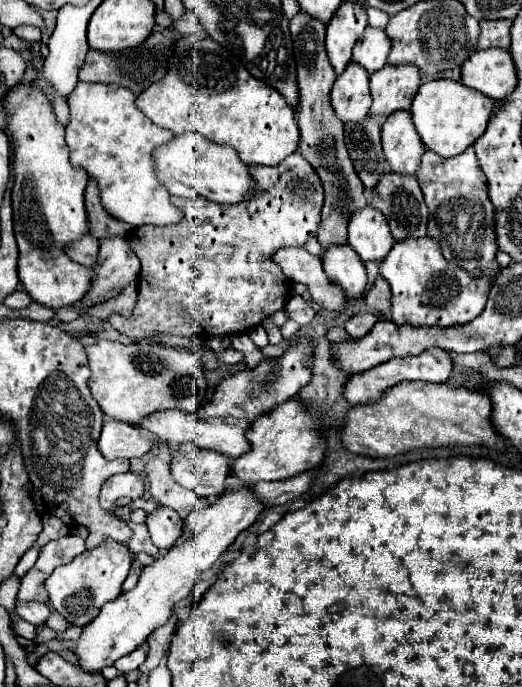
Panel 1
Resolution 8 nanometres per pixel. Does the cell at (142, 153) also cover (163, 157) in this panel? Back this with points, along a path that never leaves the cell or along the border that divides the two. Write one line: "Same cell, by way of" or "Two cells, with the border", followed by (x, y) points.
Two cells, with the border (171, 196), (170, 192), (156, 177), (152, 153), (156, 147), (167, 143), (175, 136)

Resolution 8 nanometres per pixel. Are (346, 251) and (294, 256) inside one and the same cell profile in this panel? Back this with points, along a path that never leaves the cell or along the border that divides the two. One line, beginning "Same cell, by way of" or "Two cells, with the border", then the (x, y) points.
Two cells, with the border (321, 256), (322, 267), (328, 279), (332, 283), (343, 287), (351, 300)

